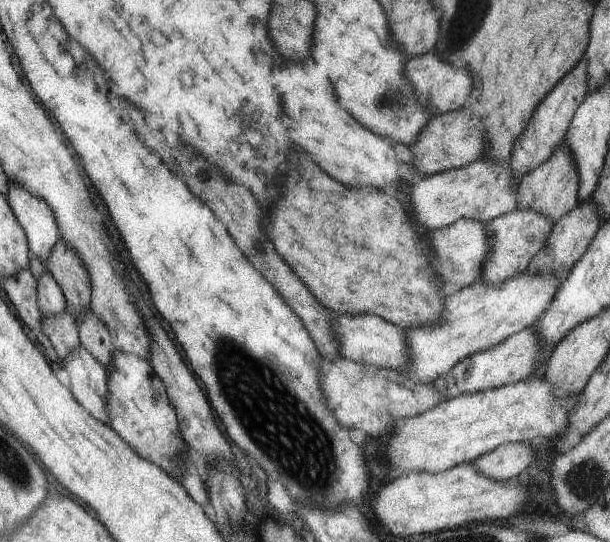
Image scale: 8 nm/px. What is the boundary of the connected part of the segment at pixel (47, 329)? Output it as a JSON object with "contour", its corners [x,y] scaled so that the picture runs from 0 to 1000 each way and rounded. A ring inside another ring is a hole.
{"contour":[[[108,574],[92,583],[70,583],[66,609],[82,631],[87,662],[97,661],[105,668],[105,661],[111,661],[111,653],[118,653],[121,642],[131,637],[126,594]]]}

